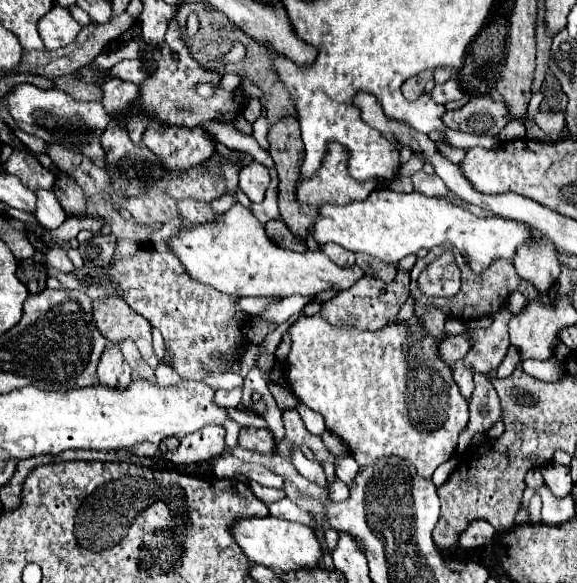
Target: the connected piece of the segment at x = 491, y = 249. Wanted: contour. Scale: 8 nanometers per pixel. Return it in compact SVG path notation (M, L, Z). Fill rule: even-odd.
M375 189L365 201L349 203L345 207L325 205L319 209L313 237L317 243L337 243L353 253L361 251L385 263L397 263L407 255L435 245L453 243L467 259L473 273L483 273L491 261L515 257L521 245L537 237L523 223L501 217L477 217L467 209L447 201L445 197L425 197L421 193L395 193L391 189Z

